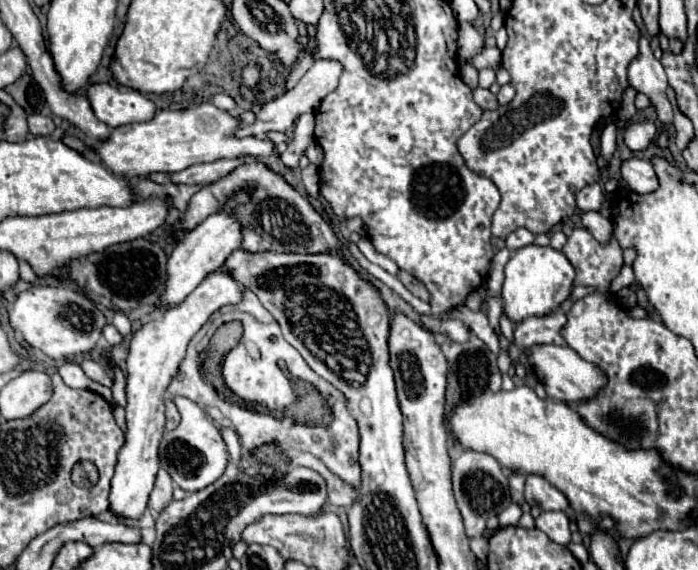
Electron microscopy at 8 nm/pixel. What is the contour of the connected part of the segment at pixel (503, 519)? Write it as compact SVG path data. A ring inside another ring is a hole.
M511 504L507 510L503 510L503 512L499 514L499 524L501 524L501 526L517 524L519 516L521 516L521 508L519 508L519 504Z

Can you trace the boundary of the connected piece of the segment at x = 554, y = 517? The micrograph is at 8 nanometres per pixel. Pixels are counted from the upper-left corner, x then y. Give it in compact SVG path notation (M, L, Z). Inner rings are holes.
M541 512L535 520L535 526L545 532L553 542L567 546L571 542L571 530L569 530L569 518L565 512Z

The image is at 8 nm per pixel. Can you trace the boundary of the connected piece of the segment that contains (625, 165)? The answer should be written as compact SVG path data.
M631 156L621 162L619 172L621 172L621 180L627 182L633 192L647 194L647 192L657 190L657 186L659 186L655 170L653 170L651 162L647 162L647 160Z

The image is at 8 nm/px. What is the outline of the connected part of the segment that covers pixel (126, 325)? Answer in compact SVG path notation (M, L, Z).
M115 312L115 316L113 316L113 326L115 326L125 338L131 336L131 322L129 322L129 318L127 318L123 312Z

